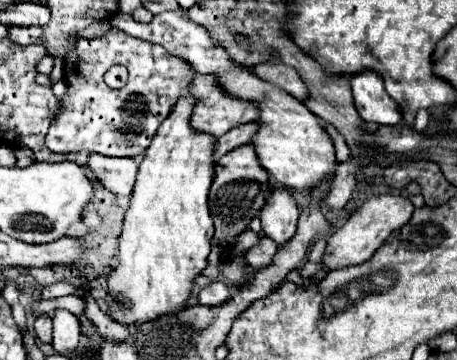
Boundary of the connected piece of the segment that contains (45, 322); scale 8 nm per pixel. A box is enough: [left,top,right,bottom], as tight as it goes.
[34,314,52,342]

